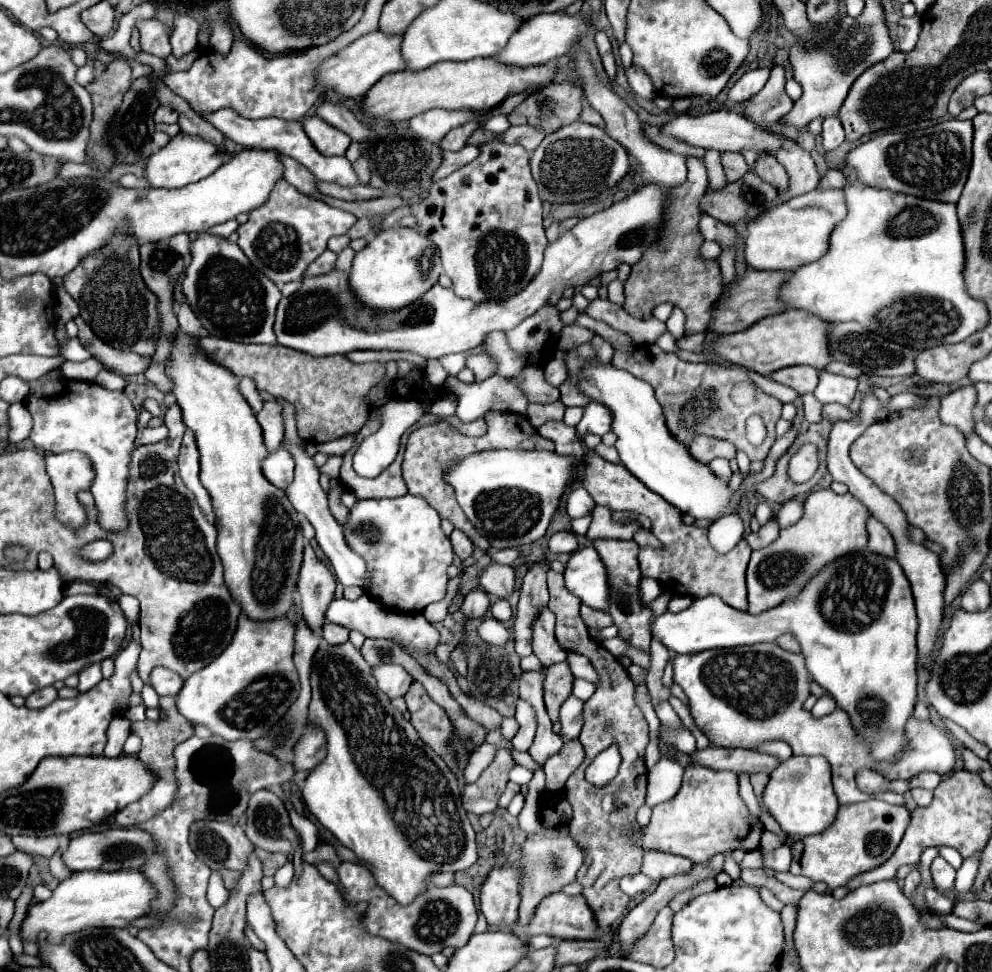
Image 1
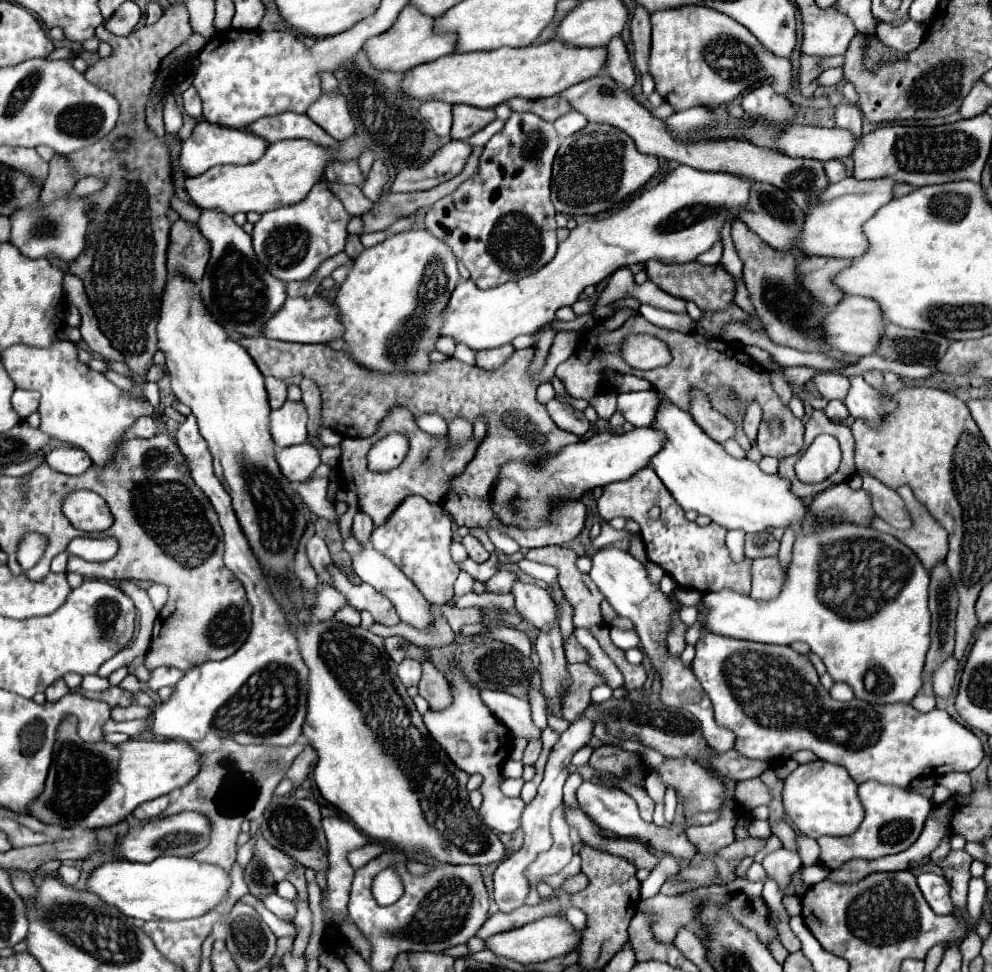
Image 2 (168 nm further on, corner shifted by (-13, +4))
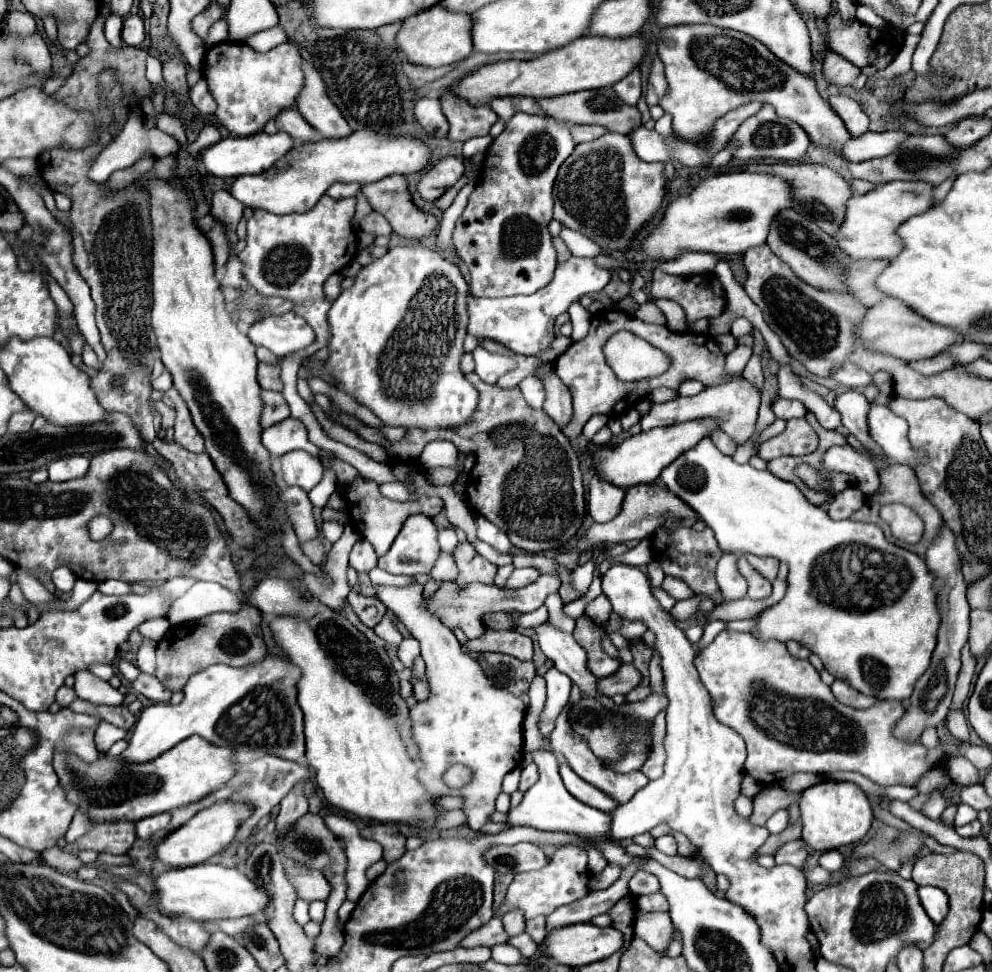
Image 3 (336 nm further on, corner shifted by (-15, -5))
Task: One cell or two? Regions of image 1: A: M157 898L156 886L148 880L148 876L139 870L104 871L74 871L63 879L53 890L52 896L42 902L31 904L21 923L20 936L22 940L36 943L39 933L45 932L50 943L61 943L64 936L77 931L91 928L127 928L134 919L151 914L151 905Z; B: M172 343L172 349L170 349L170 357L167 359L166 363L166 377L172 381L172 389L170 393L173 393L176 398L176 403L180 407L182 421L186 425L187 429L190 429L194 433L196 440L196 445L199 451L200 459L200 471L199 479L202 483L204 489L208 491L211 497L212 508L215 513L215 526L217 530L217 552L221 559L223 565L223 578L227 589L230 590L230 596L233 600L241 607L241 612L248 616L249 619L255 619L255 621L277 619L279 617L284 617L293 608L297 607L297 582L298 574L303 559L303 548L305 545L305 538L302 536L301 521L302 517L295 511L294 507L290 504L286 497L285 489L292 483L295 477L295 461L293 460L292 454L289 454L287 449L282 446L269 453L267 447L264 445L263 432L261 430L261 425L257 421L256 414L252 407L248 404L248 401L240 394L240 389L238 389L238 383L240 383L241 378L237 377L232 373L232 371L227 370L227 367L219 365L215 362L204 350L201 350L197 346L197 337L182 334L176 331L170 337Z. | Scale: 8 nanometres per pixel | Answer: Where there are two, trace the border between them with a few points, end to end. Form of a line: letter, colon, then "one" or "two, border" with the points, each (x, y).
A: one
B: two, border (269, 454), (260, 463), (261, 472), (270, 482), (284, 490)

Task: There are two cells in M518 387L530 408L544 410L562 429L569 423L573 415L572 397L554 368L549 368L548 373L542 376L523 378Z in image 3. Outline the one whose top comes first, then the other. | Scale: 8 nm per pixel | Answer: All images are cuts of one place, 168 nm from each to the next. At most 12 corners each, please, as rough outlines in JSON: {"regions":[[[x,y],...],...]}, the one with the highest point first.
{"regions":[[[554,368],[541,379],[542,410],[563,429],[573,415],[571,394]],[[541,376],[523,378],[518,387],[530,408],[542,409],[546,392]]]}

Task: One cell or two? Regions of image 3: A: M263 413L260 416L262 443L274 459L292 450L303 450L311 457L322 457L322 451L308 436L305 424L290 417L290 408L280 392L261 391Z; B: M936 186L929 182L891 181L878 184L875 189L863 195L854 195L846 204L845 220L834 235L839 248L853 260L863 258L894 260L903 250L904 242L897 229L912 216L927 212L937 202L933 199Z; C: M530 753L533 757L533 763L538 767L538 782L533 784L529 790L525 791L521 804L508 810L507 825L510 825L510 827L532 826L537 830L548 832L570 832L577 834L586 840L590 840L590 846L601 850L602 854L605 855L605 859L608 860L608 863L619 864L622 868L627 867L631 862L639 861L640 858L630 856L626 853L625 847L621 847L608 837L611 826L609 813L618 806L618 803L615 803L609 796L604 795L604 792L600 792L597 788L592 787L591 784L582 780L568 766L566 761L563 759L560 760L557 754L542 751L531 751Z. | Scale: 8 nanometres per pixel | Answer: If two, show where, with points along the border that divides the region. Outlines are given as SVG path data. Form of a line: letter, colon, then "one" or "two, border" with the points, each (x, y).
A: two, border (289, 417), (275, 423), (262, 429)
B: one
C: two, border (559, 759), (558, 774), (564, 787), (574, 797), (584, 803), (608, 813)

